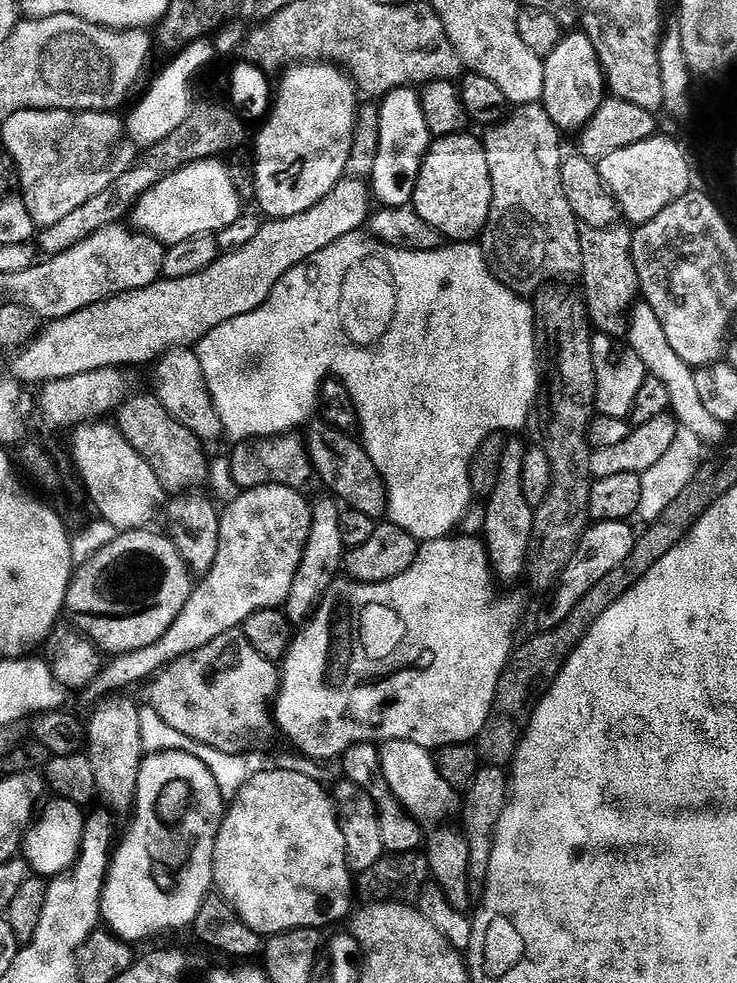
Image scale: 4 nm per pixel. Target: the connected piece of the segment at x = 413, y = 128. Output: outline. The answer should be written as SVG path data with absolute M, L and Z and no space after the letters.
M415 87L394 89L379 101L378 107L380 110L378 162L374 162L370 191L383 207L406 208L411 205L414 198L424 155L427 154L434 137L426 126L426 114L422 114L420 93Z

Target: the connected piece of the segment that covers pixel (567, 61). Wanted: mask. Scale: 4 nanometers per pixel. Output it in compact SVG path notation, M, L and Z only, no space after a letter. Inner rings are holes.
M572 30L561 35L558 46L544 62L544 95L542 107L556 127L561 130L579 130L587 124L591 116L603 106L606 99L604 71L600 68L598 54L590 42L587 32Z

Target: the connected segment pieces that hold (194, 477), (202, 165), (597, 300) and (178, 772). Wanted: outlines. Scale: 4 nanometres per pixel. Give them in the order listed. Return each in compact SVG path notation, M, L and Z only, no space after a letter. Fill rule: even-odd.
M140 392L137 396L129 395L114 413L114 423L120 433L138 450L141 458L150 465L160 480L160 485L169 493L192 490L209 479L210 456L204 453L205 445L182 422L178 422L162 406L160 399Z
M219 159L203 160L194 162L158 182L132 208L130 213L131 227L137 233L143 234L150 240L157 240L160 244L171 246L178 243L184 243L187 240L194 239L197 236L215 237L216 233L226 230L242 214L240 208L240 192L236 189L236 184L232 181L232 176L228 173L228 168Z
M620 227L584 228L580 233L584 259L582 299L588 306L588 319L597 333L617 338L625 335L626 317L640 290L632 257L632 232Z
M185 752L145 755L138 774L136 802L131 813L132 825L129 826L124 841L122 836L115 845L112 865L104 880L100 918L107 931L125 944L137 946L143 940L164 936L167 932L180 932L183 928L191 929L195 925L198 910L202 910L202 902L214 888L214 850L225 811L226 798L208 767L200 760Z

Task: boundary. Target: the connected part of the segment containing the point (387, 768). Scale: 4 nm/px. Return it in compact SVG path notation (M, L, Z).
M391 740L380 748L382 758L382 774L386 774L386 782L398 798L398 802L421 825L440 824L452 811L457 811L458 796L450 785L442 778L436 765L436 757L431 751L414 742Z

